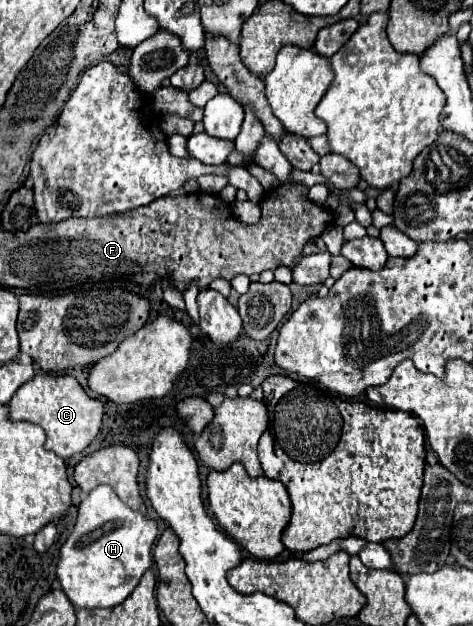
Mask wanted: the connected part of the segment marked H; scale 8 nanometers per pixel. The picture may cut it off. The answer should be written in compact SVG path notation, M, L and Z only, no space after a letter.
M108 485L96 487L92 493L88 493L80 507L78 507L78 519L74 525L74 531L66 539L66 543L60 549L60 561L58 561L58 581L62 583L62 589L70 603L76 609L88 607L114 607L120 605L140 583L140 577L150 569L152 565L152 545L158 537L158 525L154 519L146 519L142 513L132 511L126 507L124 501L112 491Z

